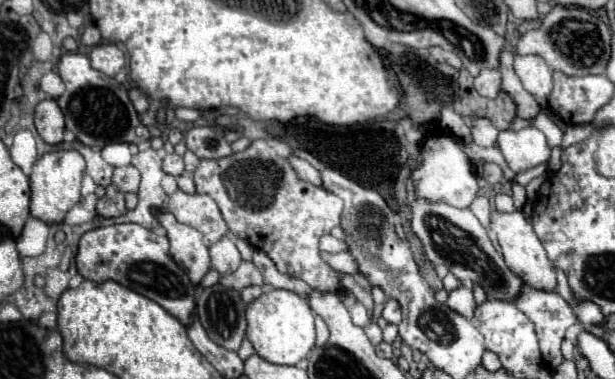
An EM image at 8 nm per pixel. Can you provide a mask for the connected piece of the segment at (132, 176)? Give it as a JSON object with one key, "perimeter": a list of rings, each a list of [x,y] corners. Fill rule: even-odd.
{"perimeter":[[[135,166],[115,168],[115,172],[113,172],[113,184],[115,184],[121,192],[137,192],[139,182],[141,182],[141,174],[137,172]]]}

